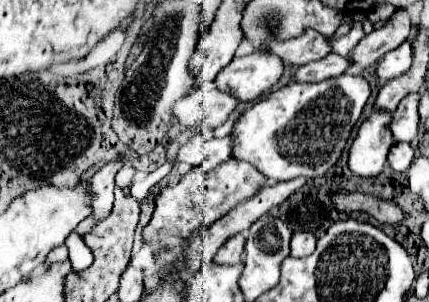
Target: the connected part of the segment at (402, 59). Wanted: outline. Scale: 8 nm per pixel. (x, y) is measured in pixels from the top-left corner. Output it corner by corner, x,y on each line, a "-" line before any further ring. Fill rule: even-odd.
404,41
398,49
386,53
380,61
378,61
378,77
382,81
388,81
388,79
394,79
402,73
406,73
412,65
412,43

